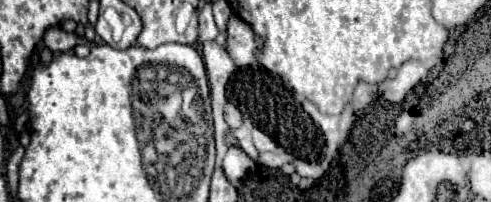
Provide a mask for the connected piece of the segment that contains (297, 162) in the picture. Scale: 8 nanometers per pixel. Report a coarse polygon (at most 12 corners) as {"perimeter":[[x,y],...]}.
{"perimeter":[[295,158],[292,163],[301,177],[317,181],[325,173],[317,162]]}

